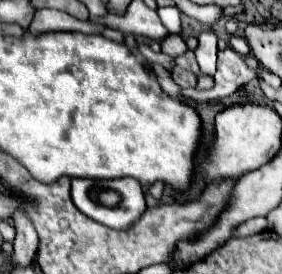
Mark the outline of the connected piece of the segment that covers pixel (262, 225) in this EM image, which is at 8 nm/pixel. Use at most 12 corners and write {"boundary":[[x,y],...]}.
{"boundary":[[252,218],[234,236],[250,236],[266,230],[266,218]]}

